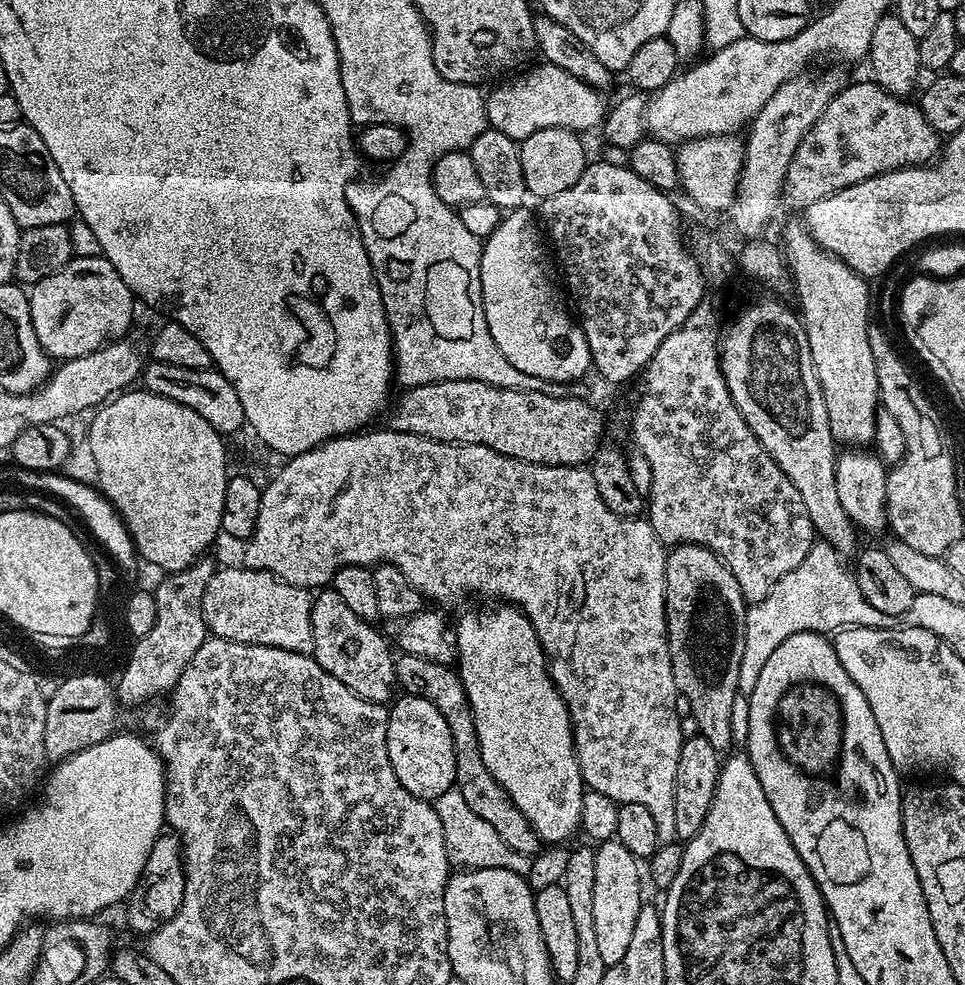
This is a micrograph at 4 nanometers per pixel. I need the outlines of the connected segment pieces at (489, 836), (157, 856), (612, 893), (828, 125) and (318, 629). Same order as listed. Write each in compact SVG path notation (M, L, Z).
M454 786L444 791L437 800L433 801L432 805L438 814L439 822L442 823L449 865L460 870L473 868L523 869L523 864L526 864L525 856L510 850L510 846L506 846L506 842L498 838L498 832L490 826L490 822L479 818L478 814L475 814L474 810L467 805L461 792Z
M161 834L150 846L150 855L146 857L146 866L142 866L142 874L128 895L128 924L136 932L151 934L160 929L182 906L186 878L184 876L184 854L180 847L180 837L176 834Z
M618 839L602 840L595 845L594 858L594 935L602 962L607 966L622 962L634 935L634 922L638 922L641 861Z
M868 80L852 84L849 88L848 85L841 87L818 122L802 138L784 179L782 196L786 204L788 200L790 207L807 210L814 202L830 194L838 194L838 190L846 190L846 186L854 186L866 178L874 178L896 168L919 168L937 159L942 148L941 133L936 132L930 122L926 122L919 106L890 94L882 85Z
M320 590L315 593L311 655L320 663L322 670L334 674L334 678L338 678L342 686L354 690L354 694L375 704L387 705L393 699L392 688L397 687L393 649L390 644L388 649L387 642L372 627L369 621L354 614L354 610L350 610L336 592Z

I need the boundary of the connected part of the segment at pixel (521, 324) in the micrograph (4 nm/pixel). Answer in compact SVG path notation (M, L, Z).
M523 206L509 211L480 249L486 326L510 366L539 380L571 385L592 368L590 346L586 346L584 332L566 303L561 285L552 281L554 260L546 247L545 233L537 217L527 210Z

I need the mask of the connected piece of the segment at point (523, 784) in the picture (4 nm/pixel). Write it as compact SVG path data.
M500 602L488 607L492 608L468 612L454 624L455 663L468 699L468 709L472 711L478 750L486 770L490 770L502 790L506 790L514 806L526 814L541 841L545 845L560 844L580 832L582 798L586 791L572 737L572 719L548 671L548 658L532 623L511 604Z

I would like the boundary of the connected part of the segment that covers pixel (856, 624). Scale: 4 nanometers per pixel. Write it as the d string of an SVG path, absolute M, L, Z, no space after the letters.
M817 542L810 554L790 570L773 586L770 594L762 602L751 605L746 614L746 642L742 646L742 666L738 666L738 686L747 694L758 683L758 674L766 666L770 654L790 638L790 634L819 632L832 634L842 628L895 628L897 617L882 614L882 610L870 606L858 590L855 575L846 565L845 557L840 556L834 546Z

